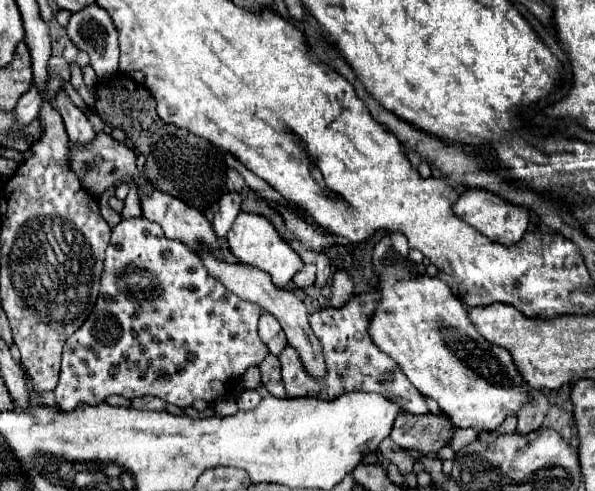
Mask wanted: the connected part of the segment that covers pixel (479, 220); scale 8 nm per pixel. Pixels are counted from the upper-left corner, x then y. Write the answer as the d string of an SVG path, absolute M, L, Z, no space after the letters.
M468 190L464 192L458 202L454 204L454 212L458 218L480 230L484 236L488 236L492 242L512 246L520 242L522 238L522 228L528 226L528 210L522 206L514 206L504 202L500 196L488 192L488 190Z

